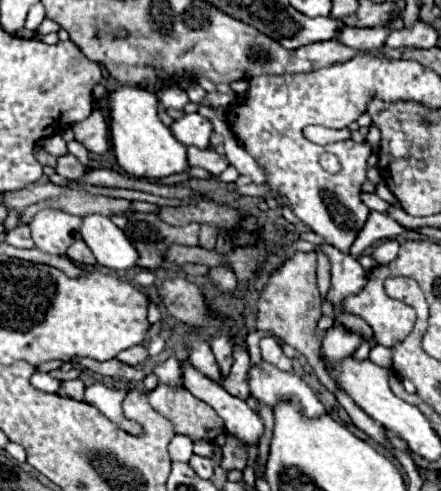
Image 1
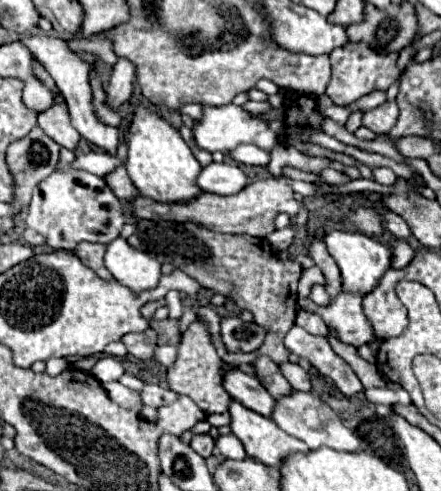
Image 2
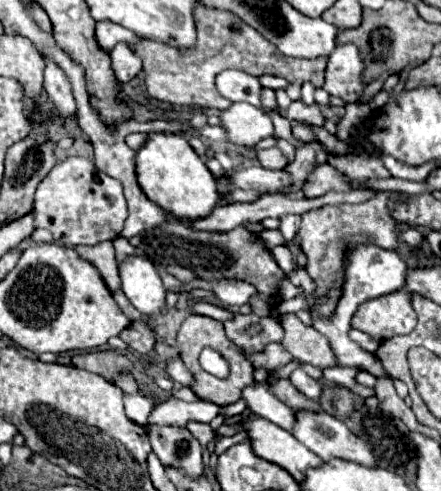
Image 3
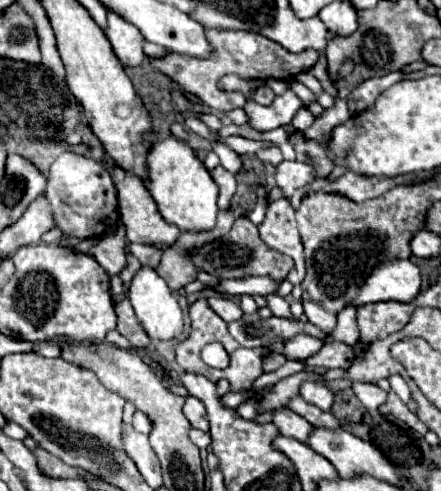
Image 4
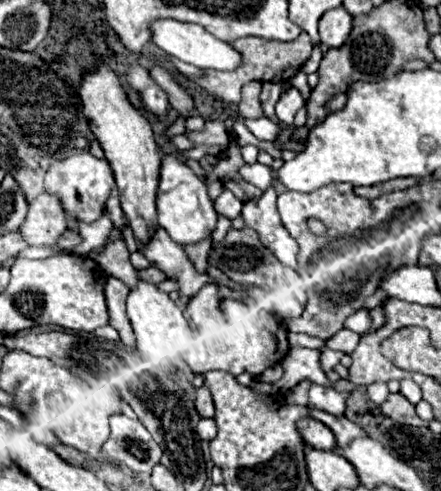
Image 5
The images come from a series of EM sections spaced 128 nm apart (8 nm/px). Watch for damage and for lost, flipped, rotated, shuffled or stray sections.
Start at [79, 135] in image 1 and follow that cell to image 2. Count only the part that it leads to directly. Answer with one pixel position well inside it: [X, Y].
[117, 93]

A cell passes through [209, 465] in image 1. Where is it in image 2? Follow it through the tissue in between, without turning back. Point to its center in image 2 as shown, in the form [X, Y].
[205, 446]

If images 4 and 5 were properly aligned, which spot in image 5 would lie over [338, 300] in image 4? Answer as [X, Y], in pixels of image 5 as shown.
[342, 297]

